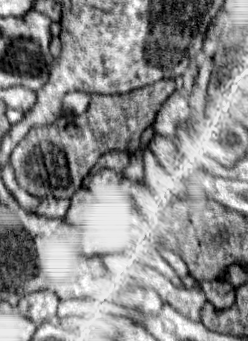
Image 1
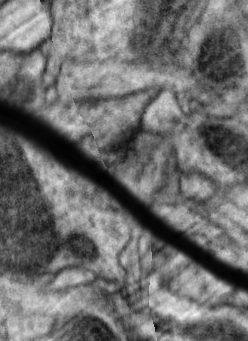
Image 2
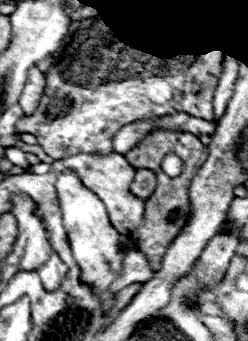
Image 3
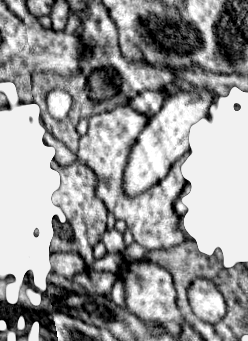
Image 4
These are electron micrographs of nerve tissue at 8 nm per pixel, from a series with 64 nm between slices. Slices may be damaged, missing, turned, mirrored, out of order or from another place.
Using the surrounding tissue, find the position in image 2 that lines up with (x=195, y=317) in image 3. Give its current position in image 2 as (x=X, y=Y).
(x=182, y=40)

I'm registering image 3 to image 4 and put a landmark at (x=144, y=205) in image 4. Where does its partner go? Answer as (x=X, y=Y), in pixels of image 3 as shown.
(x=47, y=197)

